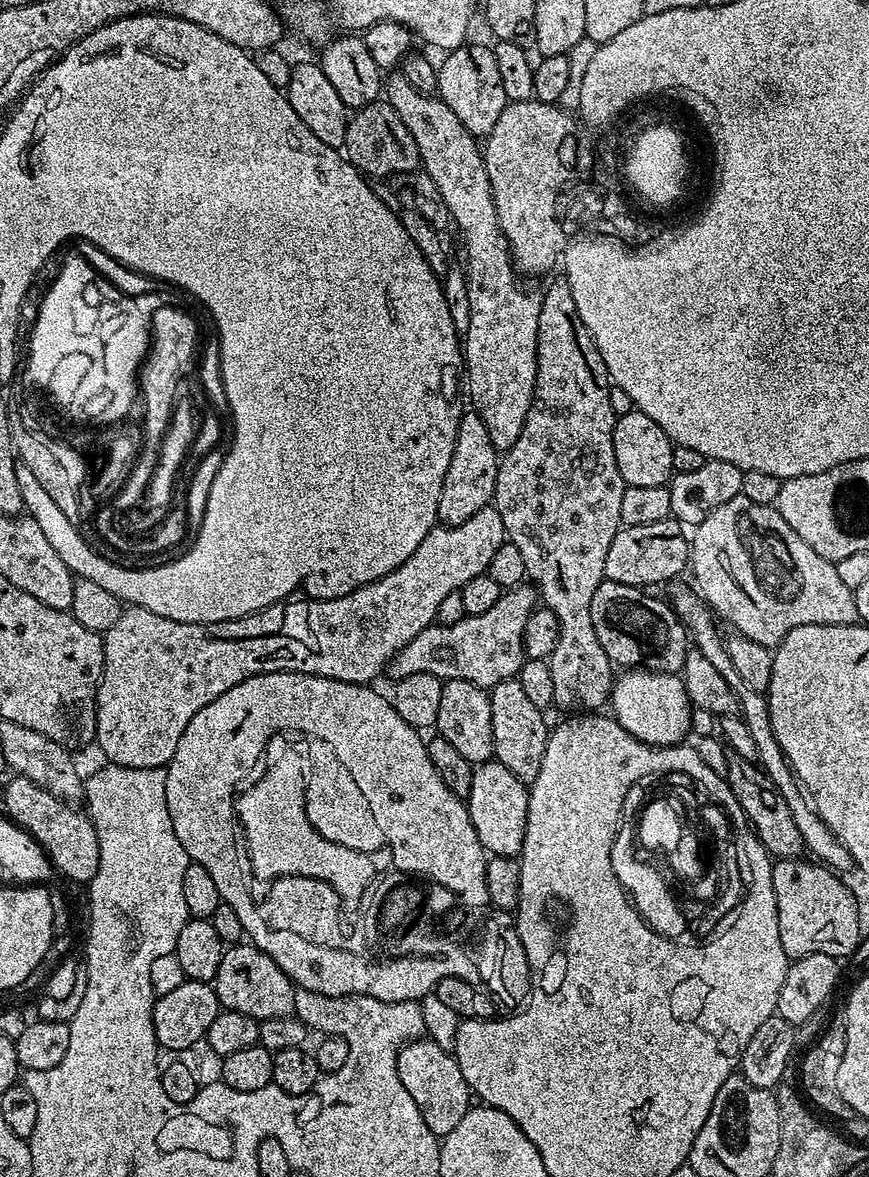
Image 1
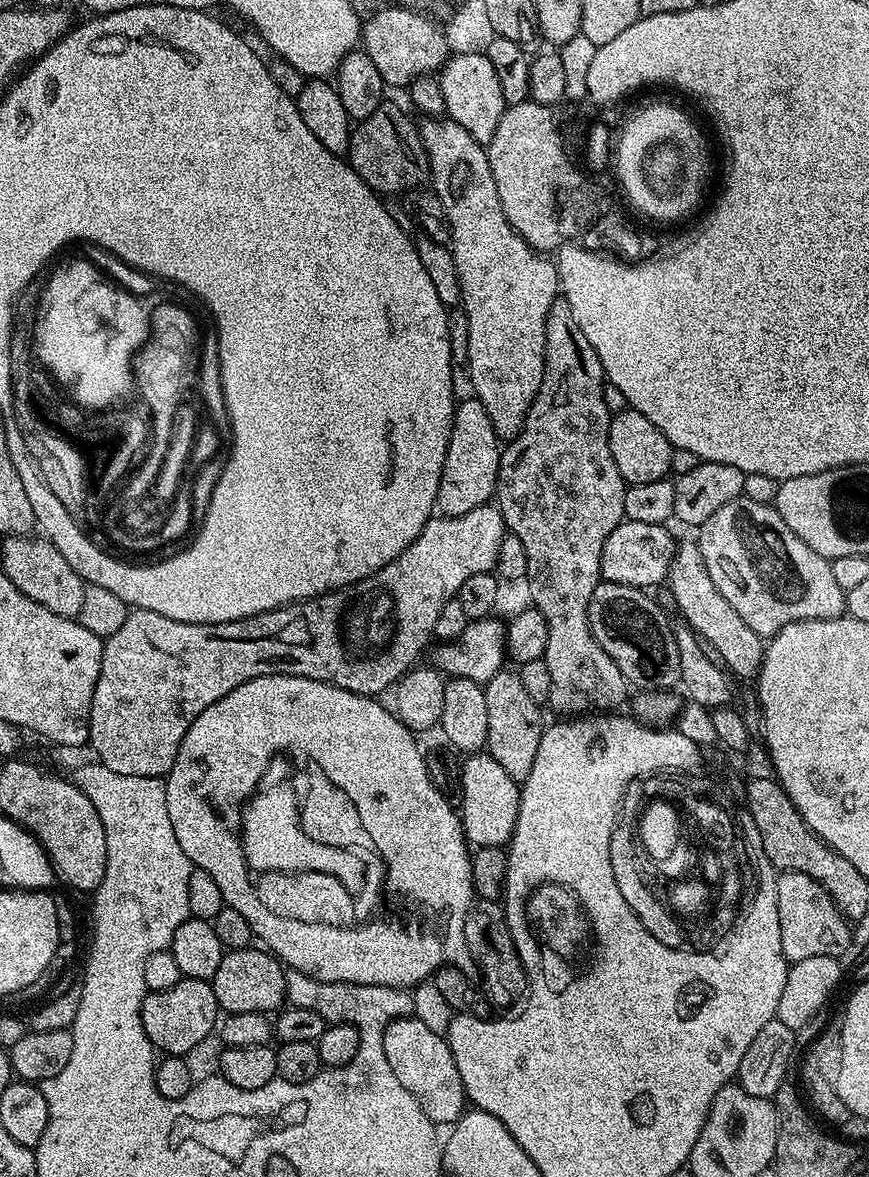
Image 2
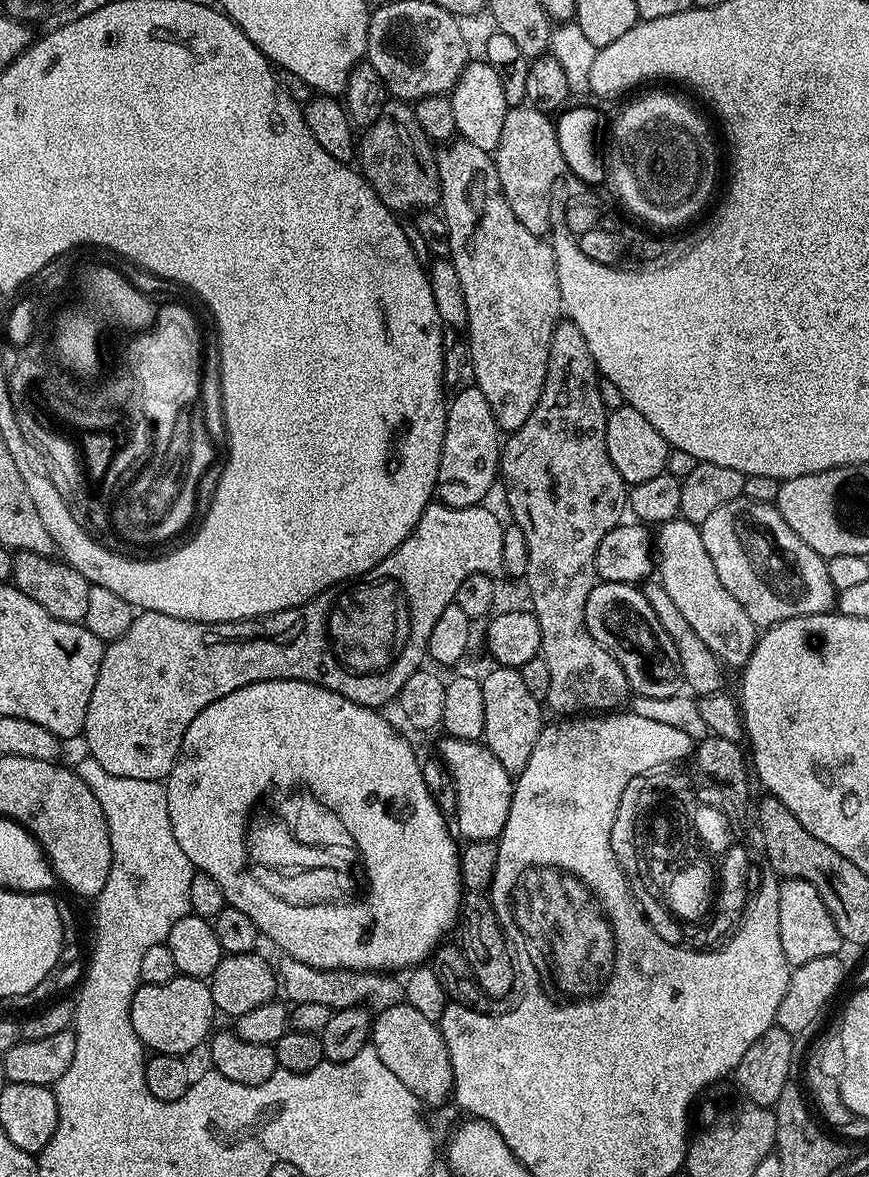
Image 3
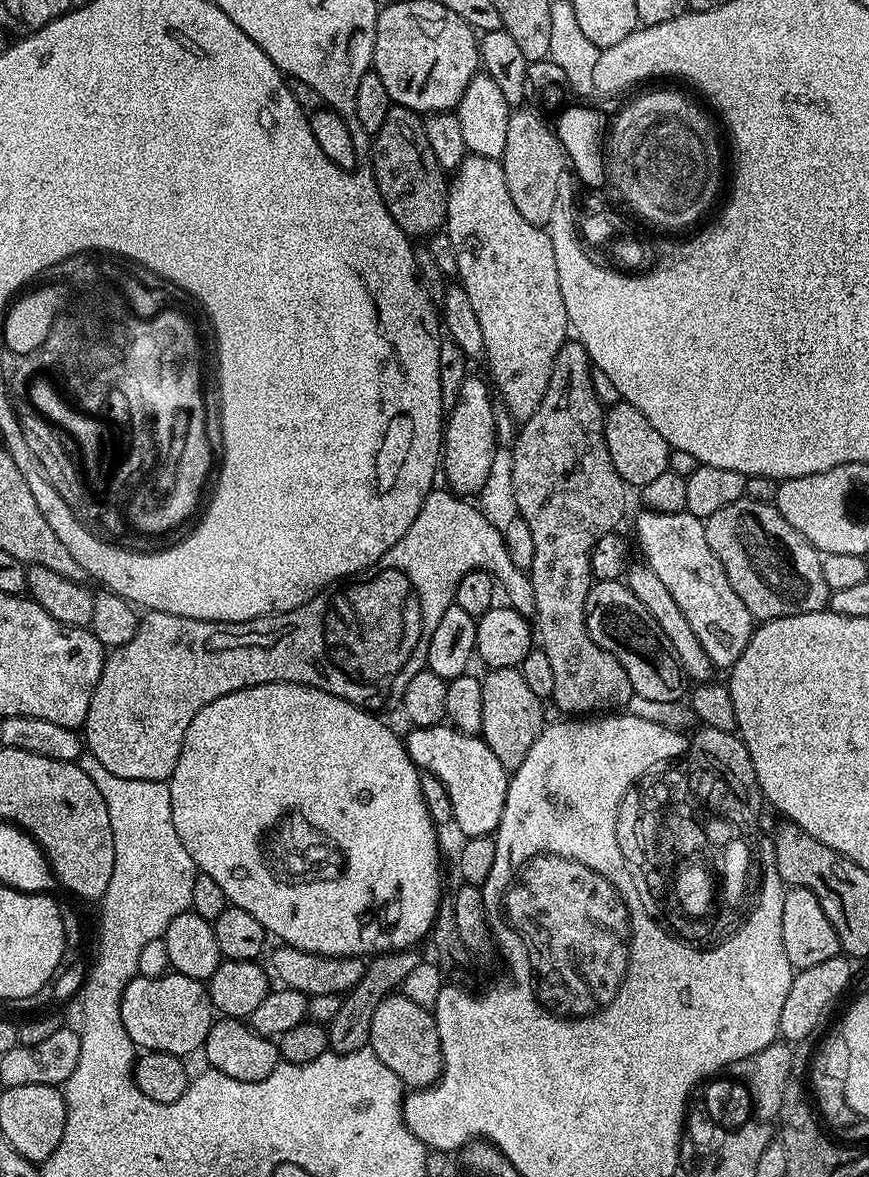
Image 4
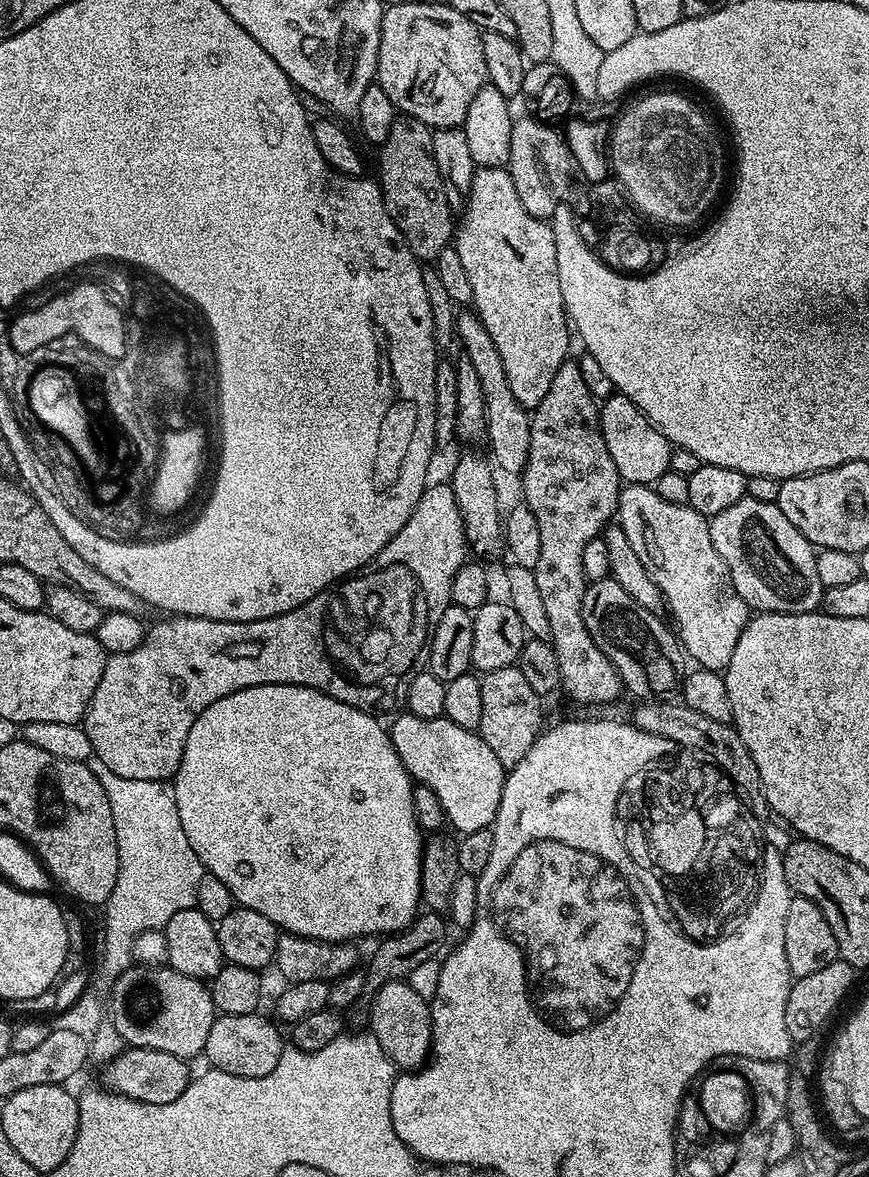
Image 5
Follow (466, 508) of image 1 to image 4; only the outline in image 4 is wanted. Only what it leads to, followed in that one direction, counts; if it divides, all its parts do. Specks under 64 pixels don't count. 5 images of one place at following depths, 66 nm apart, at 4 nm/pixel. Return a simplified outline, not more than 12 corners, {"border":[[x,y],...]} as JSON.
{"border":[[470,374],[447,409],[442,476],[479,493],[498,449],[494,392]]}

